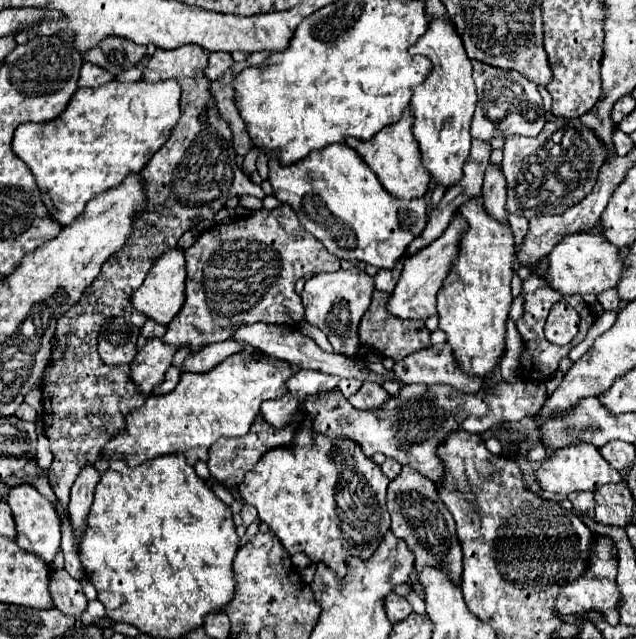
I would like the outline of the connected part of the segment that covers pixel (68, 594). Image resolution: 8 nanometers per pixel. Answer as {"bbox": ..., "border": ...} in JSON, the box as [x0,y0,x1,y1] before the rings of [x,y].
{"bbox":[50,564,86,618],"border":[[[52,564],[52,580],[50,580],[50,592],[54,596],[54,606],[70,616],[70,618],[78,618],[82,616],[82,612],[86,610],[86,596],[82,592],[82,586],[78,580],[74,580],[66,570],[56,570]]]}

